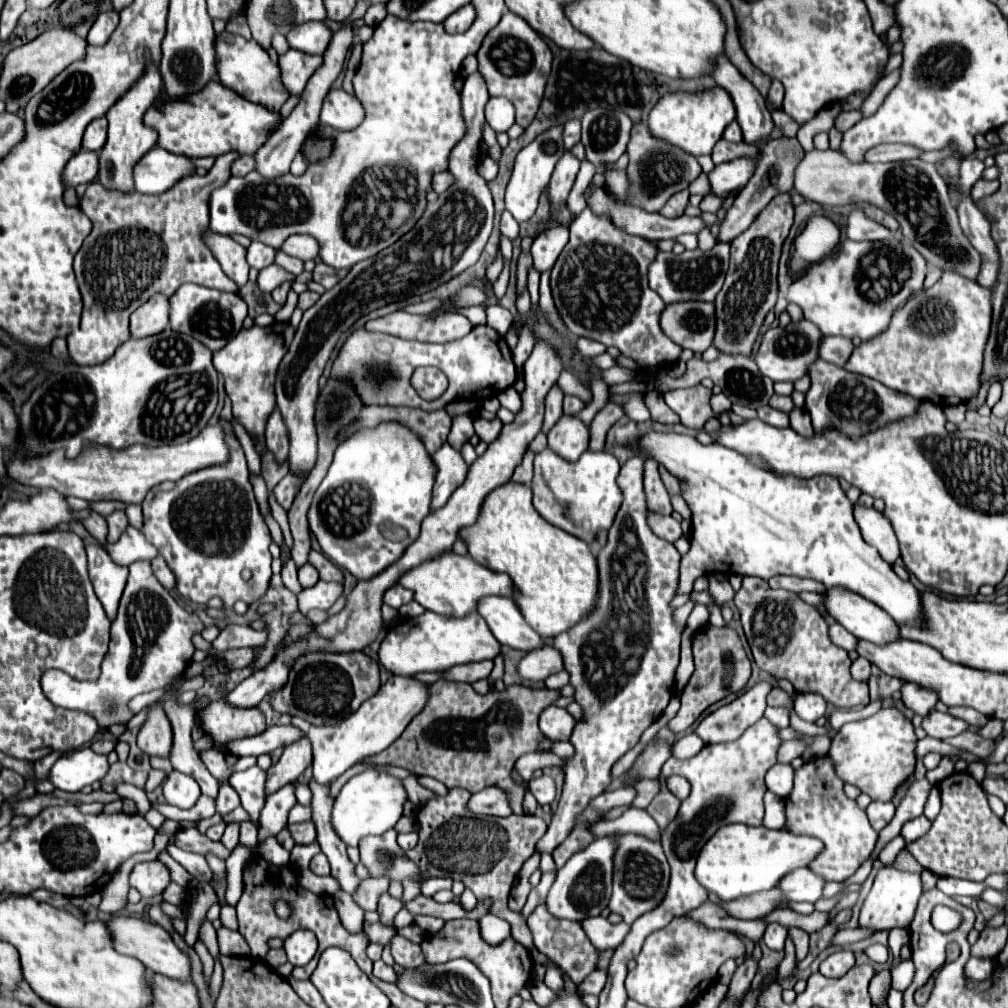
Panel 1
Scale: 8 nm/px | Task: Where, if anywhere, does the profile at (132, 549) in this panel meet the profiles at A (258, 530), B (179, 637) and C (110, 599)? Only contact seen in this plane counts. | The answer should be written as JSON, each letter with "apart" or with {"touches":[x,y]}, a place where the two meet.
{"A":{"touches":[148,541]},"B":{"touches":[138,560]},"C":{"touches":[113,559]}}

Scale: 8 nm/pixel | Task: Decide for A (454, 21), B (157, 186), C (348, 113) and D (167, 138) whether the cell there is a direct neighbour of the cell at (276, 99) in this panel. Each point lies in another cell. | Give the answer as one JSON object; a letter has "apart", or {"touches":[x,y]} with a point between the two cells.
{"A":"apart","B":"apart","C":"apart","D":{"touches":[245,98]}}

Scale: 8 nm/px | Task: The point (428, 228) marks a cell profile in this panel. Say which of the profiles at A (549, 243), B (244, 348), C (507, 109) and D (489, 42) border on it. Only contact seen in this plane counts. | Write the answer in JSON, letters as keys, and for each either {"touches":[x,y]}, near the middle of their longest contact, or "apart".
{"A":"apart","B":{"touches":[277,369]},"C":{"touches":[484,110]},"D":{"touches":[484,81]}}

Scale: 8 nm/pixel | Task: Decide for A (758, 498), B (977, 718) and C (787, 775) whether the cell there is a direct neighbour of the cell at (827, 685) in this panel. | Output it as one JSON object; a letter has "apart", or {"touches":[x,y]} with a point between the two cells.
{"A":{"touches":[755,576]},"B":"apart","C":"apart"}

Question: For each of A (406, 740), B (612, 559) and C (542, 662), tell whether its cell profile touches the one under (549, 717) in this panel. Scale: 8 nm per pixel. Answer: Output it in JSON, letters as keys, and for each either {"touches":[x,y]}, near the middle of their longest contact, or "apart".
{"A":{"touches":[538,718]},"B":{"touches":[572,730]},"C":"apart"}

